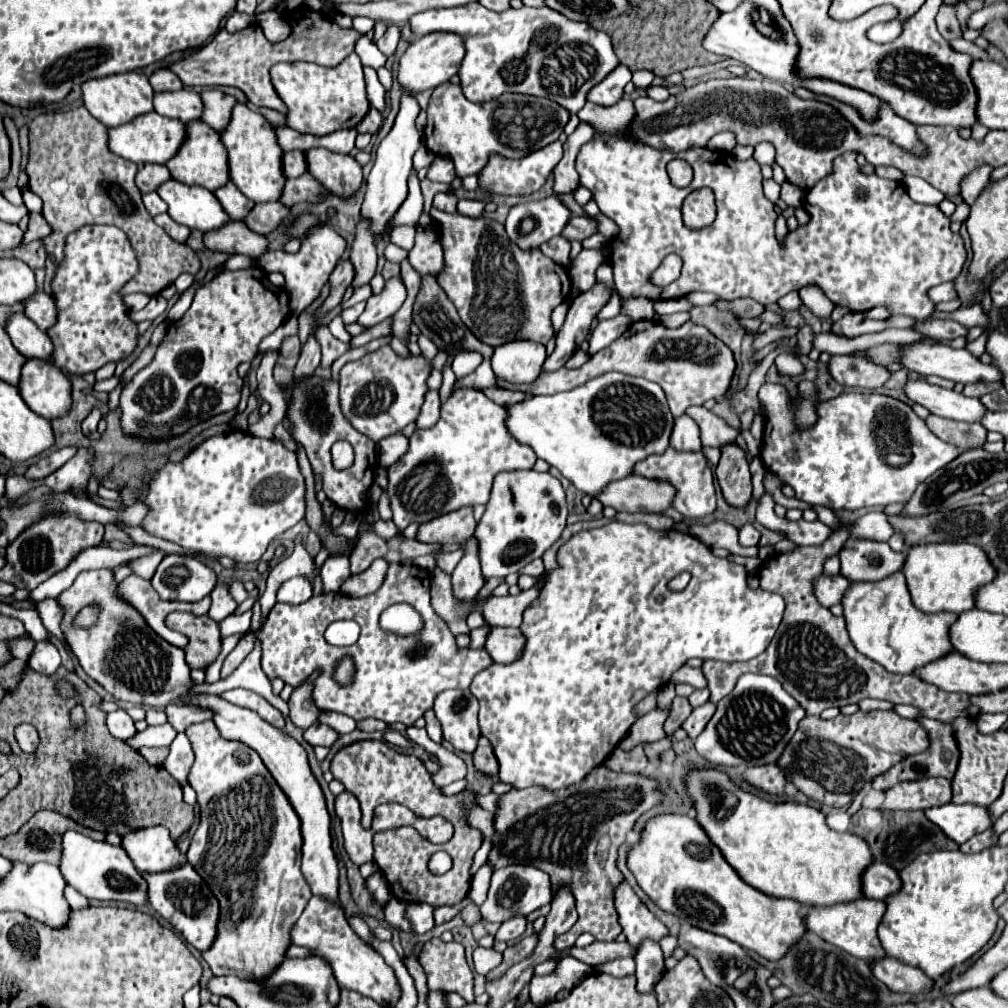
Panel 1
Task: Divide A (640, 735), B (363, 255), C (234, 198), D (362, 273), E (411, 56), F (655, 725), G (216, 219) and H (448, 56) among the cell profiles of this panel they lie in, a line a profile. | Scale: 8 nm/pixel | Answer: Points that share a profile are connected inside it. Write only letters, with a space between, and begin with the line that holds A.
A F
B D
C
E H
G

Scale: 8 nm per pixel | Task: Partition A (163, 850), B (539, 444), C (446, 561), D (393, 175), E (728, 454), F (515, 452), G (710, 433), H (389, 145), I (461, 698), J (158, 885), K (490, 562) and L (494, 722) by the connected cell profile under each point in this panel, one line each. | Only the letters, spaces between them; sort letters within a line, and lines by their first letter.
A
B
C
D H
E
F
G
I
J
K
L

